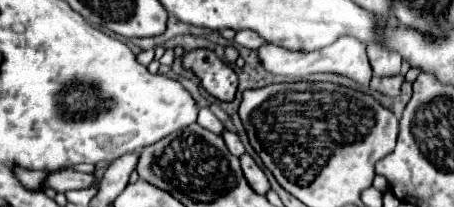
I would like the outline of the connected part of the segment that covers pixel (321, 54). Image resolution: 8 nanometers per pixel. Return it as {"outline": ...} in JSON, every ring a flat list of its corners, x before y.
{"outline":[[340,37,336,43,328,45,326,49,318,49,314,53,288,53,288,49,282,49,278,45,262,45,256,49,260,65,274,75,294,77,294,79,306,79,314,73,338,73,344,75,360,85,368,85,372,79,372,69,366,57,366,47,362,47,360,41,354,41,352,37]]}

